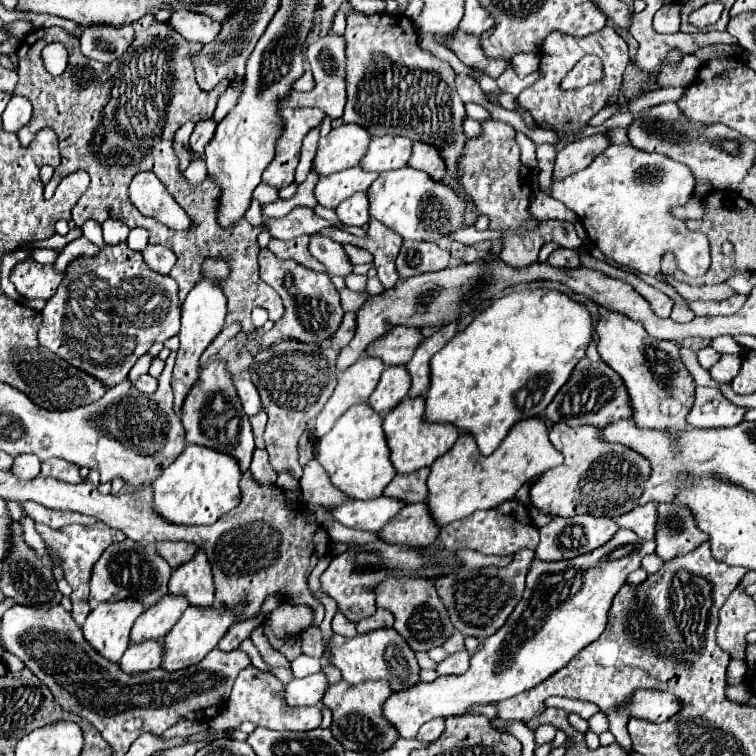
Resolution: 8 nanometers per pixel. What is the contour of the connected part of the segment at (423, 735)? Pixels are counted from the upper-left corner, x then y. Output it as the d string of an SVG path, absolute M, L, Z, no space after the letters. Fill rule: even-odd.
M433 718L431 722L427 722L427 724L421 726L421 730L419 730L417 736L419 736L421 740L433 742L433 740L437 740L437 738L441 736L443 728L445 728L445 720L443 720L443 718Z

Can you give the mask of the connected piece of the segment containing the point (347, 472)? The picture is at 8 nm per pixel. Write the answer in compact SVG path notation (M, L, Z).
M355 404L319 440L317 460L339 490L355 500L369 500L381 496L385 486L395 476L395 470L391 470L389 452L391 450L387 450L387 438L383 438L383 416L375 414L369 404Z

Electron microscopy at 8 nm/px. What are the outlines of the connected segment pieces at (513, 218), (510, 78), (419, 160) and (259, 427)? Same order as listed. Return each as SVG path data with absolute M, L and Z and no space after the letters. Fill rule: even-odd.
M493 118L483 120L481 128L483 128L481 136L467 138L467 142L463 146L463 154L459 156L459 166L457 166L457 182L459 182L459 188L463 190L463 194L473 202L475 210L489 218L489 230L503 232L499 258L503 262L507 262L509 266L513 266L513 268L523 268L523 266L529 266L529 264L537 262L537 252L545 242L556 242L559 246L578 249L581 246L581 238L577 236L571 222L567 222L567 220L535 220L529 214L529 196L531 196L529 176L531 176L531 170L527 166L523 166L521 160L519 160L519 148L513 140L515 130L509 124L497 122ZM533 220L537 222L537 226L533 230L523 230L523 226L527 222L533 222Z
M509 62L507 68L501 72L501 76L497 78L497 84L501 90L505 90L509 94L512 94L514 97L517 96L529 86L533 85L540 78L539 70L535 71L533 74L530 74L525 79L520 79L513 74L513 64Z
M413 142L409 166L425 170L433 180L441 180L447 174L447 166L443 166L443 154L439 154L435 146L427 146L427 142Z
M259 412L259 414L251 416L249 420L251 420L253 434L255 434L255 446L257 446L257 448L265 448L265 442L263 442L263 430L265 430L265 424L267 424L267 414L265 414L265 412Z

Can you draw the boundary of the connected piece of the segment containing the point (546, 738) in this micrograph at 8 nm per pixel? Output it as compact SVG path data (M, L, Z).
M543 724L535 730L535 738L537 738L537 744L545 744L545 742L551 742L555 738L555 728L551 724Z

